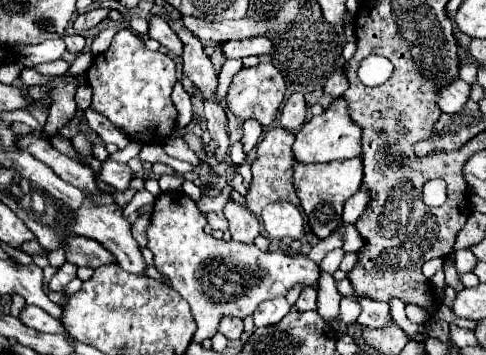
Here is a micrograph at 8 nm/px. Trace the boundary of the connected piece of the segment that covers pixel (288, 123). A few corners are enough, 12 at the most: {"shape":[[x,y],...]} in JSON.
{"shape":[[293,94],[281,108],[285,130],[297,132],[307,116],[301,94]]}

